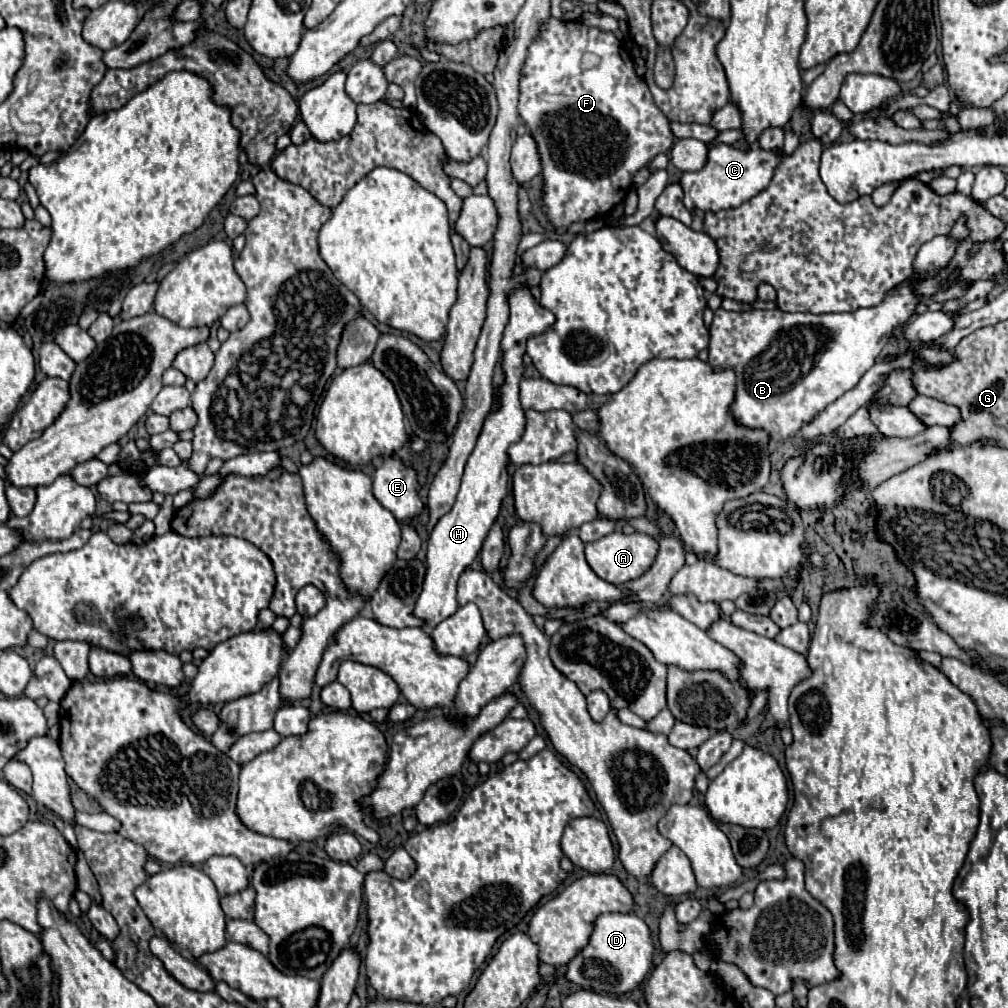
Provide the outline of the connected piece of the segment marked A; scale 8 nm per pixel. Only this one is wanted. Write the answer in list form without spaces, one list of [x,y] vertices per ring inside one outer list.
[[[620,530],[608,534],[596,542],[588,542],[586,550],[584,550],[586,562],[596,572],[596,576],[600,576],[602,580],[616,584],[616,586],[642,576],[652,566],[656,552],[658,552],[658,542],[652,536],[642,534],[642,532],[634,532],[634,534],[626,536]]]

